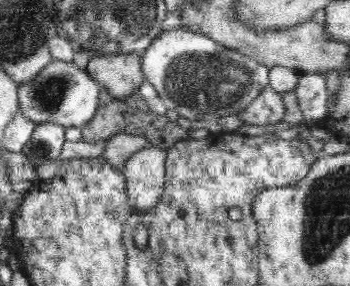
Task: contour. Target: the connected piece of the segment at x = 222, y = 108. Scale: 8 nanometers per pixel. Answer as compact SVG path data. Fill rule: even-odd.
M181 26L163 31L151 41L147 50L143 52L141 68L144 78L157 89L169 110L174 110L183 118L209 120L211 123L231 114L239 114L243 108L247 108L251 101L263 92L264 86L268 84L270 72L270 66L259 64L251 57L227 48L210 36Z

